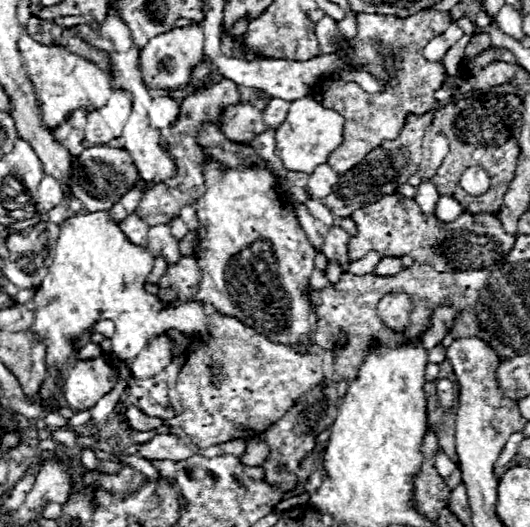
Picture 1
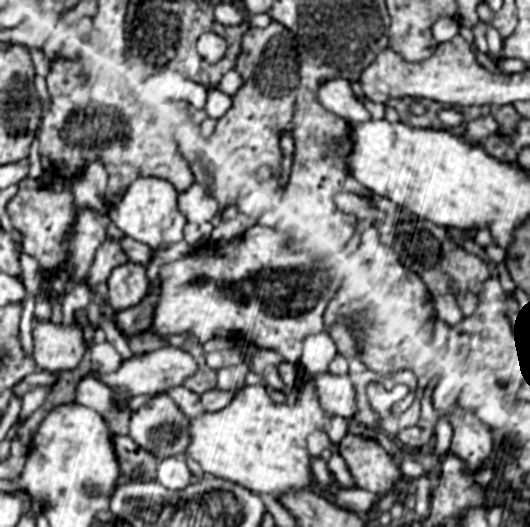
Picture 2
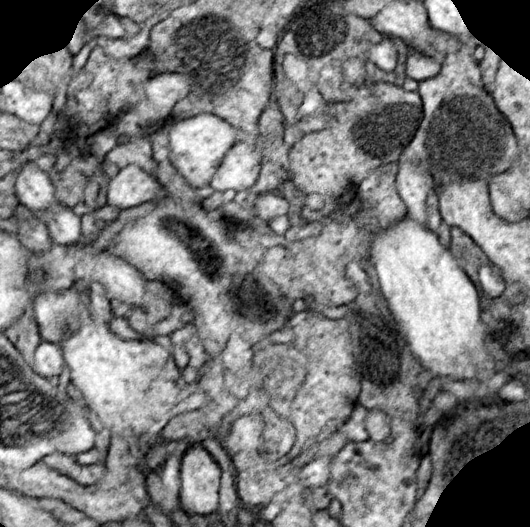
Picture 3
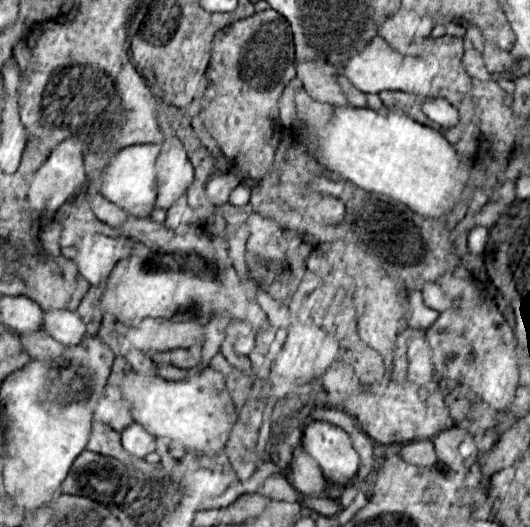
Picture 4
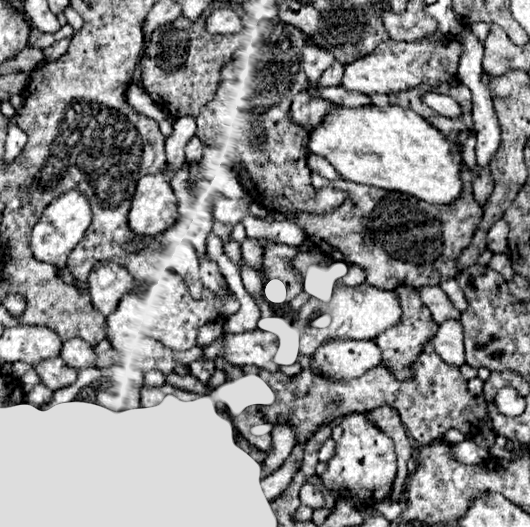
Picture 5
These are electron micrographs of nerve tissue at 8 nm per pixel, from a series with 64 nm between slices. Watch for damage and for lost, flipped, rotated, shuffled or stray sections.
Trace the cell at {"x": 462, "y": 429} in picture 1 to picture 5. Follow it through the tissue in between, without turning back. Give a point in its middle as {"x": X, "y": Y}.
{"x": 396, "y": 67}

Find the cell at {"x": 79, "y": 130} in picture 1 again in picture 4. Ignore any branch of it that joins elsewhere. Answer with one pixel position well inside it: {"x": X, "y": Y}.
{"x": 102, "y": 440}

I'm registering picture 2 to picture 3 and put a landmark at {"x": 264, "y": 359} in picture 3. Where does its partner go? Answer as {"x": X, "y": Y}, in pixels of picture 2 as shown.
{"x": 339, "y": 329}

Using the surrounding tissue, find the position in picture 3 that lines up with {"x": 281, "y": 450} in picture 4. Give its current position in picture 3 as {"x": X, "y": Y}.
{"x": 159, "y": 452}

